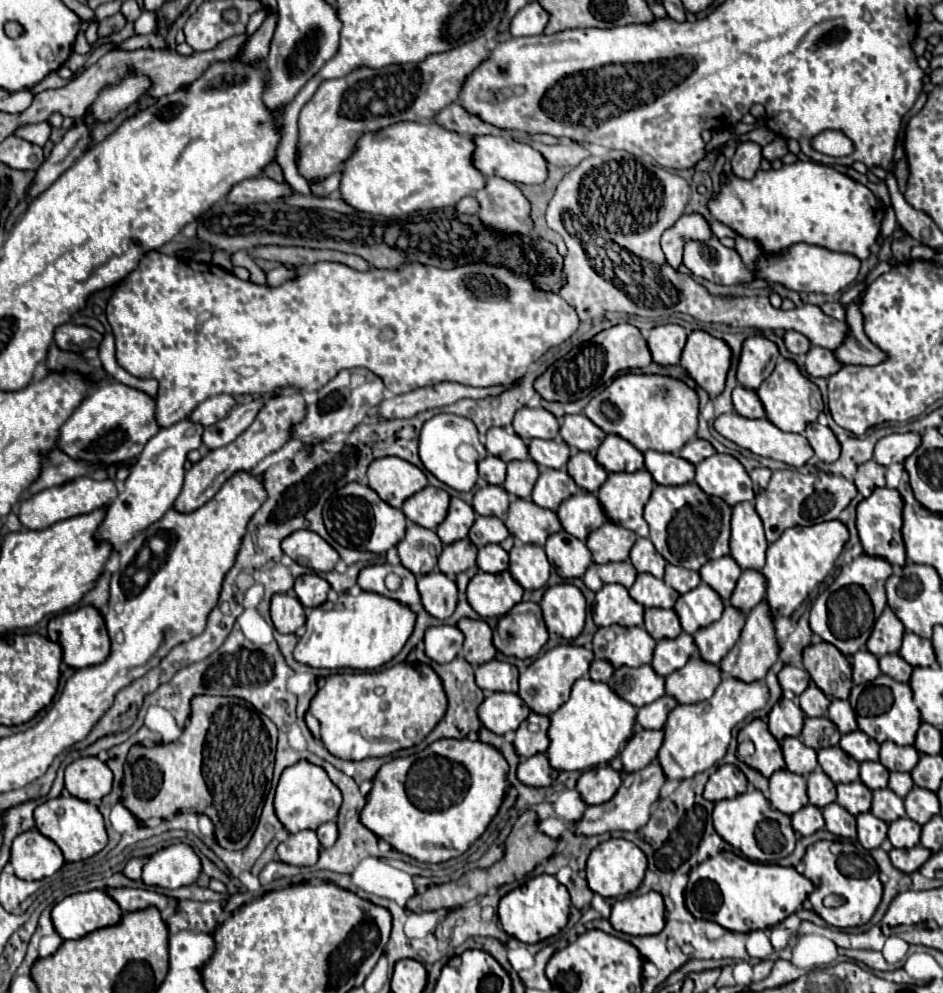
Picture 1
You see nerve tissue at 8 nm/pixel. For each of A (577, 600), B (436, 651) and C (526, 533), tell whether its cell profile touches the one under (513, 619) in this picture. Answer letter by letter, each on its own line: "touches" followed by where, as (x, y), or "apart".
A: touches (543, 618)
B: apart
C: apart

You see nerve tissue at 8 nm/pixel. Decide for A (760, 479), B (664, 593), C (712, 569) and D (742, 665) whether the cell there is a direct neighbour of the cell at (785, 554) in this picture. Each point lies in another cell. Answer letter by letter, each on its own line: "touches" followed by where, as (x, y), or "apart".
A: apart
B: apart
C: apart
D: touches (769, 609)

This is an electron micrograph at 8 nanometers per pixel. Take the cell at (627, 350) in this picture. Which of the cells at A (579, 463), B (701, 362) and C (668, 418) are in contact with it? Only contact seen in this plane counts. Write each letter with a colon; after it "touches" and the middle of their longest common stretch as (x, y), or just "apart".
A: apart
B: apart
C: touches (618, 373)

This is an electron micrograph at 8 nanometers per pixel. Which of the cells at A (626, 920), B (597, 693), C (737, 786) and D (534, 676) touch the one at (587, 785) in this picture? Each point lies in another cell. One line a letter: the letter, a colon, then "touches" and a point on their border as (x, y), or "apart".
A: apart
B: touches (595, 766)
C: apart
D: apart

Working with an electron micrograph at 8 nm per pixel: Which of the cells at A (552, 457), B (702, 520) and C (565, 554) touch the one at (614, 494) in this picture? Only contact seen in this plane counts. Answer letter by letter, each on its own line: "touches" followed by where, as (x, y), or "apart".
A: apart
B: touches (643, 509)
C: apart

